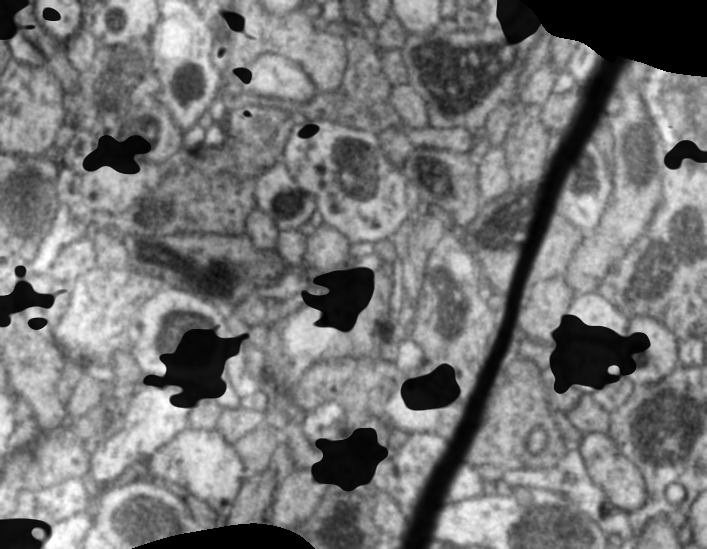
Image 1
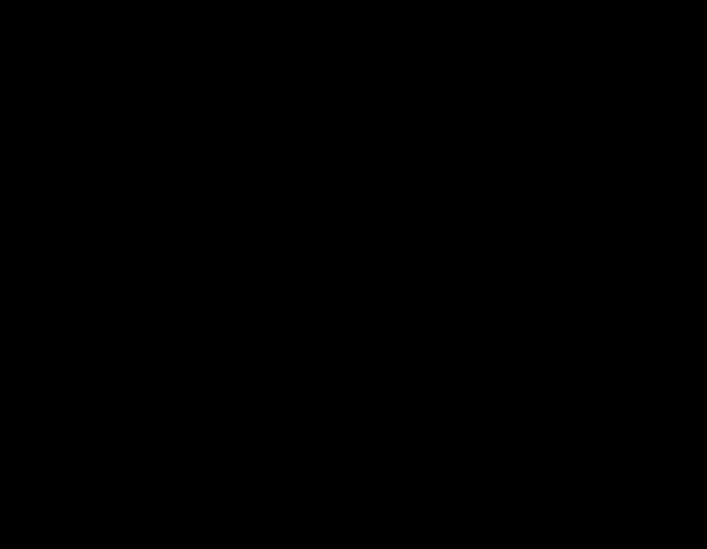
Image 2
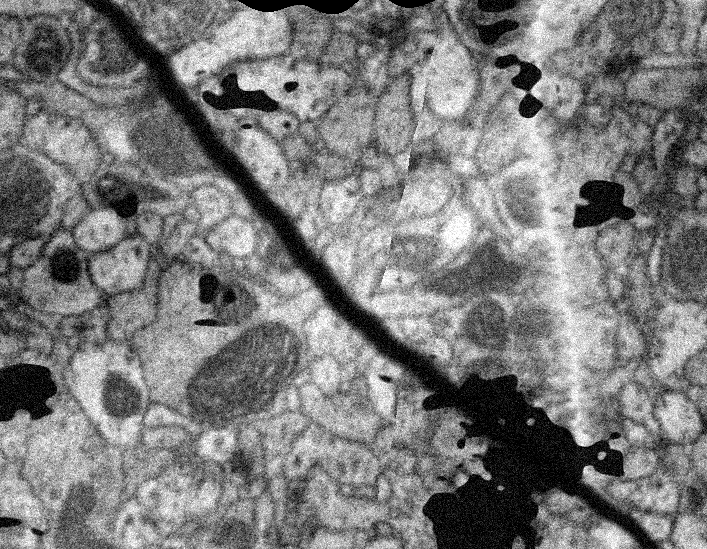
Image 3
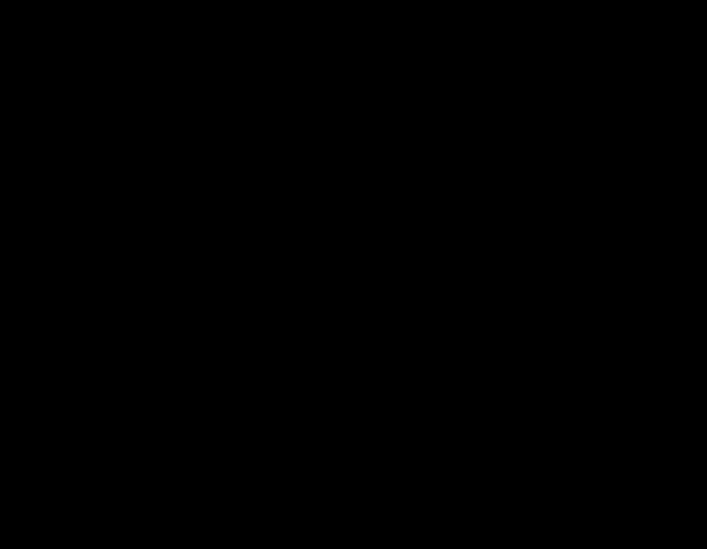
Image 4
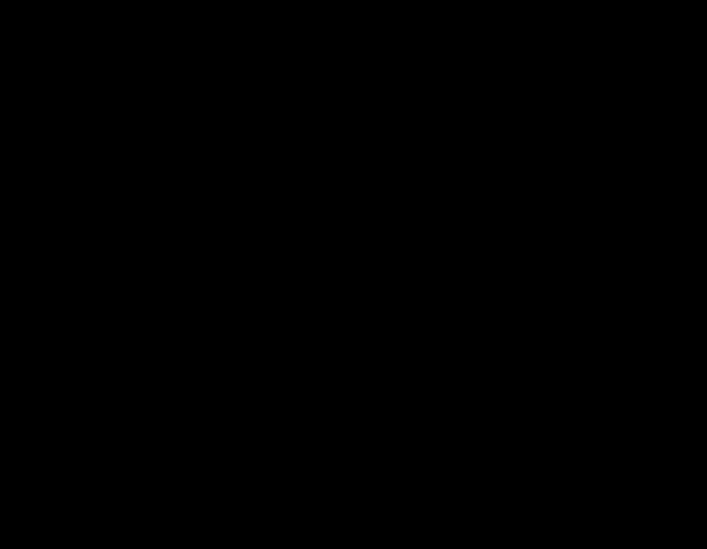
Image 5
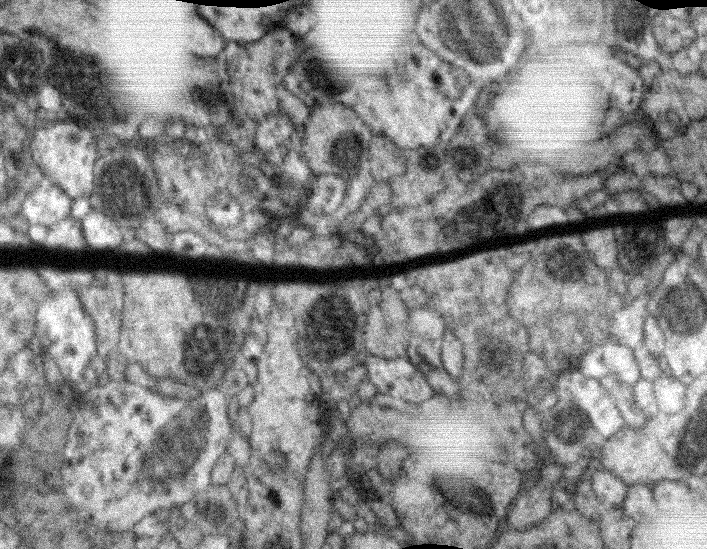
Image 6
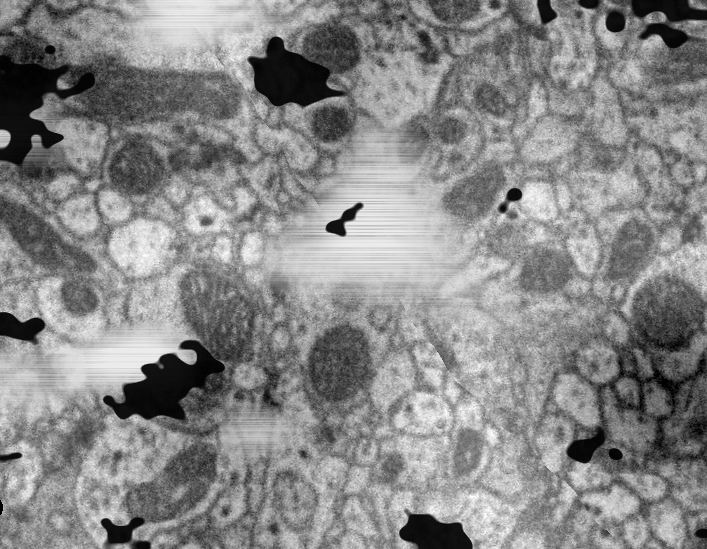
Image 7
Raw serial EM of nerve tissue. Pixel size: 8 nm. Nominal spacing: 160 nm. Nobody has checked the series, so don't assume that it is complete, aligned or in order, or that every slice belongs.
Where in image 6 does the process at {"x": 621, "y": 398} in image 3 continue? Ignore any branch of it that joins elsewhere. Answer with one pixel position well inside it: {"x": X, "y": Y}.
{"x": 608, "y": 358}

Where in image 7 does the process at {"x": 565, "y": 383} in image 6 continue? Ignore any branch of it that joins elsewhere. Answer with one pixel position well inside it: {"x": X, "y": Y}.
{"x": 575, "y": 396}

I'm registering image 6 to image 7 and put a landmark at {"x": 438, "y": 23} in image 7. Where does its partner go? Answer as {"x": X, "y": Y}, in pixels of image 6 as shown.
{"x": 449, "y": 53}

